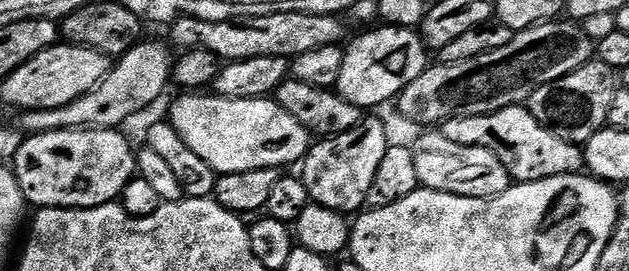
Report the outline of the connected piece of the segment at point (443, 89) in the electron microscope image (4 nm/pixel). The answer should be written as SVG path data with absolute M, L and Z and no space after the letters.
M569 19L548 21L522 33L513 34L511 43L507 43L507 47L499 47L499 51L487 51L487 55L479 55L475 59L467 59L454 65L430 64L423 75L415 79L415 83L407 83L405 90L395 98L395 106L407 120L425 125L421 127L440 127L453 117L487 115L512 105L525 105L530 95L539 91L539 87L563 79L572 69L588 65L594 57L594 42L589 40L580 24Z

